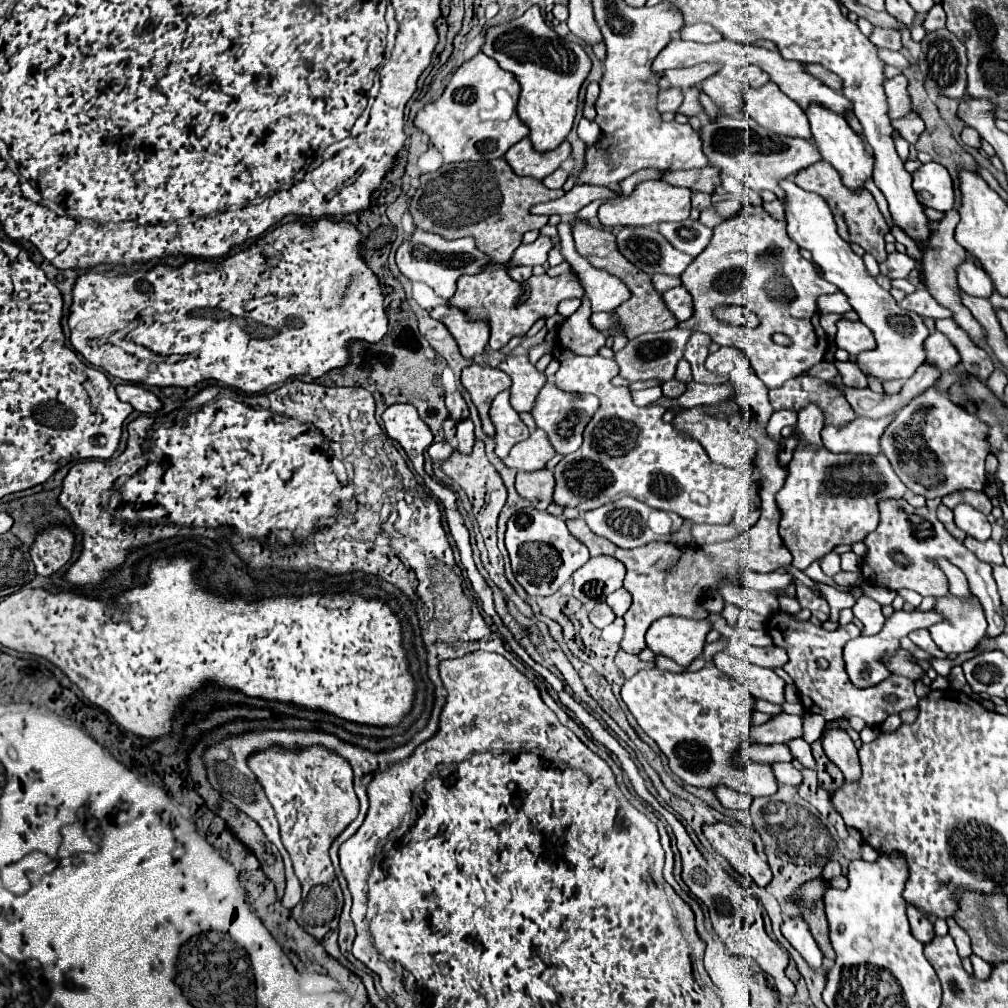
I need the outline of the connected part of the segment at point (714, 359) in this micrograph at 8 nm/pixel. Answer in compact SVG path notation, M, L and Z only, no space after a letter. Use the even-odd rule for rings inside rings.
M720 347L716 353L710 353L705 367L712 373L730 377L730 385L736 387L736 399L742 407L754 411L758 423L766 425L774 413L768 401L768 389L756 377L744 353L736 347Z

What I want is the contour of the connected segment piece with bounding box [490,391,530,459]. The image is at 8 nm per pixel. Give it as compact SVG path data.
M502 391L490 407L490 417L496 425L496 447L494 453L504 459L510 449L528 439L528 427L522 423L520 415L514 411L514 407L510 405L510 391Z

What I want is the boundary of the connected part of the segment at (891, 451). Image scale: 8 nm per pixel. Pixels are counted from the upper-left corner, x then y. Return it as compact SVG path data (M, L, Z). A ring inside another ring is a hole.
M954 369L952 373L944 373L934 387L930 387L922 395L914 397L910 401L910 405L906 405L896 415L896 419L888 425L888 429L884 431L884 437L880 441L882 453L892 463L892 469L900 477L900 481L910 491L914 491L916 495L922 495L926 499L944 497L944 495L950 495L950 493L966 491L966 489L982 491L982 487L986 483L984 461L986 461L986 455L988 455L988 441L986 441L988 429L974 415L968 415L964 409L960 409L958 405L952 405L952 401L948 401L948 389L950 389L952 381L966 381L964 371L960 373L958 369Z

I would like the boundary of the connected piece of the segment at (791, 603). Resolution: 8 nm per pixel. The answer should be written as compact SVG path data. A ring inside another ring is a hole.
M780 595L778 597L778 603L780 603L780 609L782 611L786 611L786 613L800 613L802 611L802 607L800 607L800 603L798 603L798 599L796 597L790 597L790 595Z

